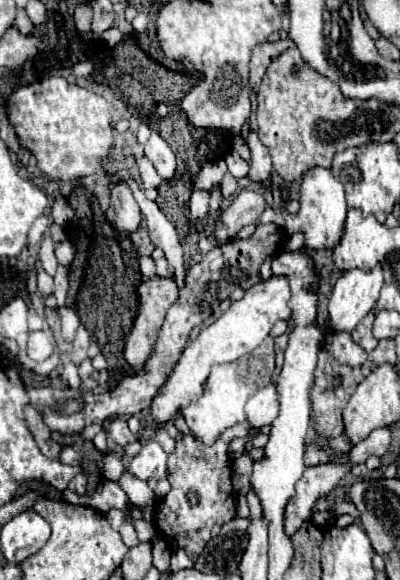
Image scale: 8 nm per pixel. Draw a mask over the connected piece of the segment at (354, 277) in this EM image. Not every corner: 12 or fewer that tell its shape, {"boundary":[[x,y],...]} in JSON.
{"boundary":[[344,271],[328,301],[332,329],[374,309],[384,273]]}

